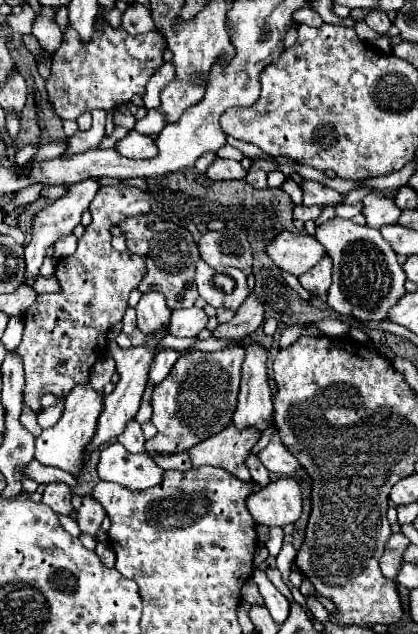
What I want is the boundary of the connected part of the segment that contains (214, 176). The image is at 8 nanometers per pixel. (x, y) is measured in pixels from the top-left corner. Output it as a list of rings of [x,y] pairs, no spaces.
[[[217,158],[209,166],[205,176],[211,178],[211,180],[243,180],[245,178],[245,170],[243,170],[243,166],[237,160]]]

